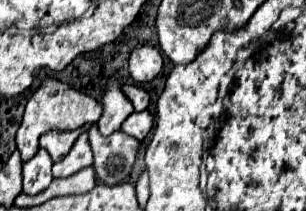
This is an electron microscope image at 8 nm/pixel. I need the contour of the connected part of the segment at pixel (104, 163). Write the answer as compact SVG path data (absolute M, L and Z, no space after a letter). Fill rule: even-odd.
M96 125L88 129L88 141L94 153L94 171L104 183L120 183L130 175L136 159L138 141L130 139L122 131L104 137Z

